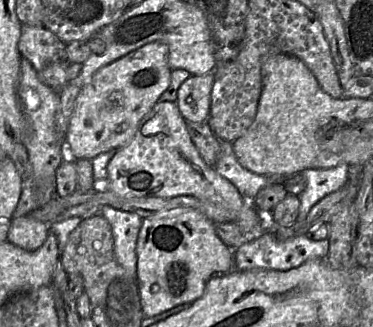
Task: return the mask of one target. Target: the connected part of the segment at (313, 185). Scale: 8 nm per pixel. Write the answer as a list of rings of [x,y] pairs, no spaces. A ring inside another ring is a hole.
[[[347,164],[329,169],[306,169],[299,173],[306,180],[306,187],[299,195],[300,210],[296,221],[307,218],[311,209],[323,198],[343,188],[349,179]]]

